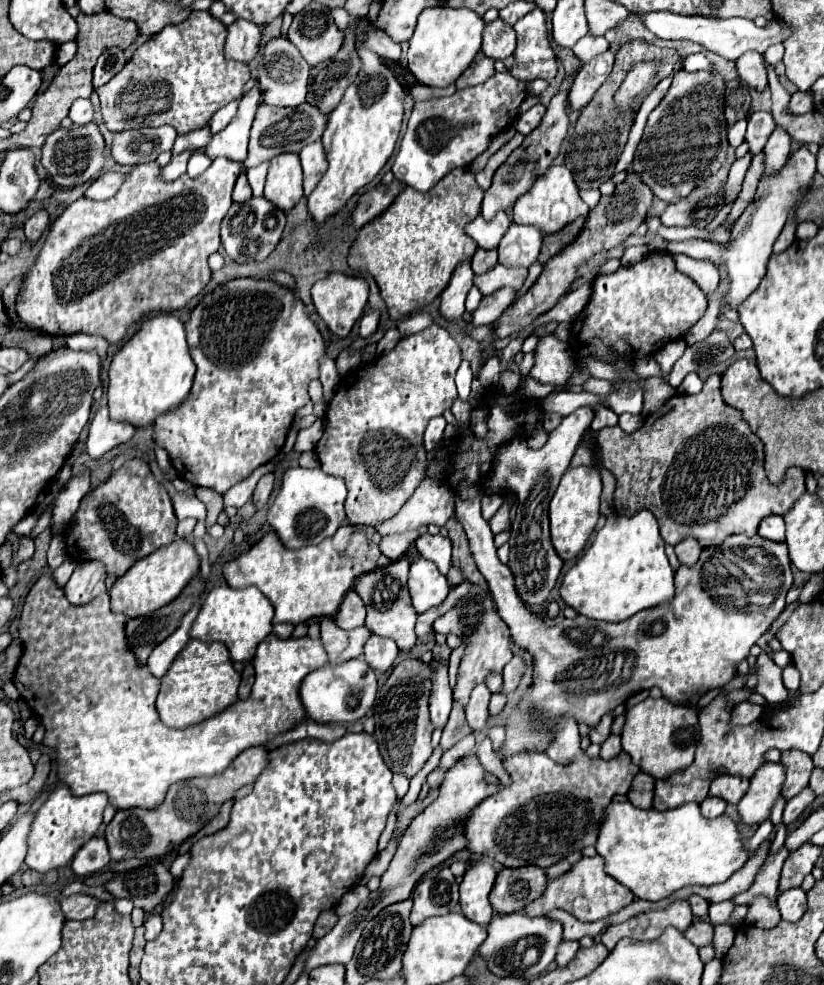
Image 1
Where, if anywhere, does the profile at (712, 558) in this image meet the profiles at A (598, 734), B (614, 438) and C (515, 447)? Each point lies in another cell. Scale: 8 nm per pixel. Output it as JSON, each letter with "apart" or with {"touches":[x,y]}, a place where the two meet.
{"A":{"touches":[599,721]},"B":{"touches":[730,536]},"C":{"touches":[518,592]}}

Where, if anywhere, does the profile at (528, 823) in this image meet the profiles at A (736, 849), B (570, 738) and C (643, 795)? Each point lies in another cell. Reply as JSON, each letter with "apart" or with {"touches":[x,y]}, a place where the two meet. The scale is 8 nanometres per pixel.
{"A":{"touches":[602,823]},"B":{"touches":[561,763]},"C":{"touches":[632,782]}}

